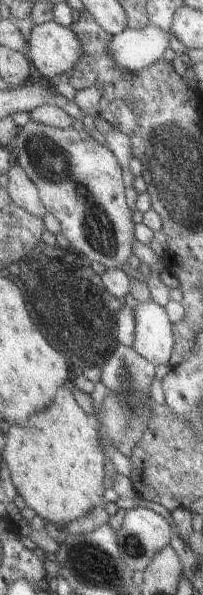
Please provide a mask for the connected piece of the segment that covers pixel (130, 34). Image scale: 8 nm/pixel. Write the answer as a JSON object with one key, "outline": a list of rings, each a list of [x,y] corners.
{"outline":[[[150,24],[142,29],[126,27],[106,43],[110,59],[117,67],[137,71],[168,54],[170,32]]]}

